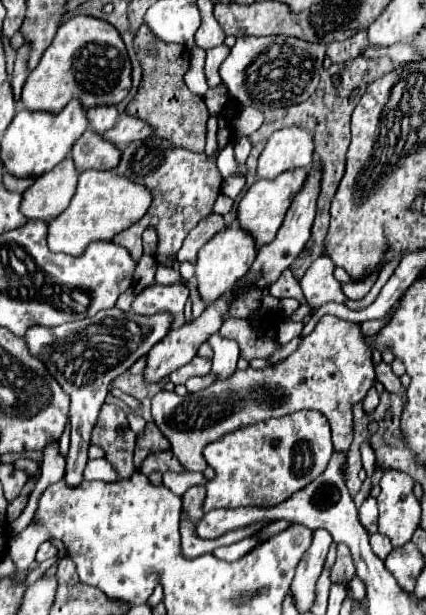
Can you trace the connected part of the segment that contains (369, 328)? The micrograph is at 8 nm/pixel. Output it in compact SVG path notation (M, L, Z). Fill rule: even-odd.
M403 296L394 304L391 313L385 318L385 319L380 319L380 320L368 320L362 322L361 329L362 332L366 336L375 336L376 334L379 333L379 331L391 320L395 310L399 307L401 300Z

